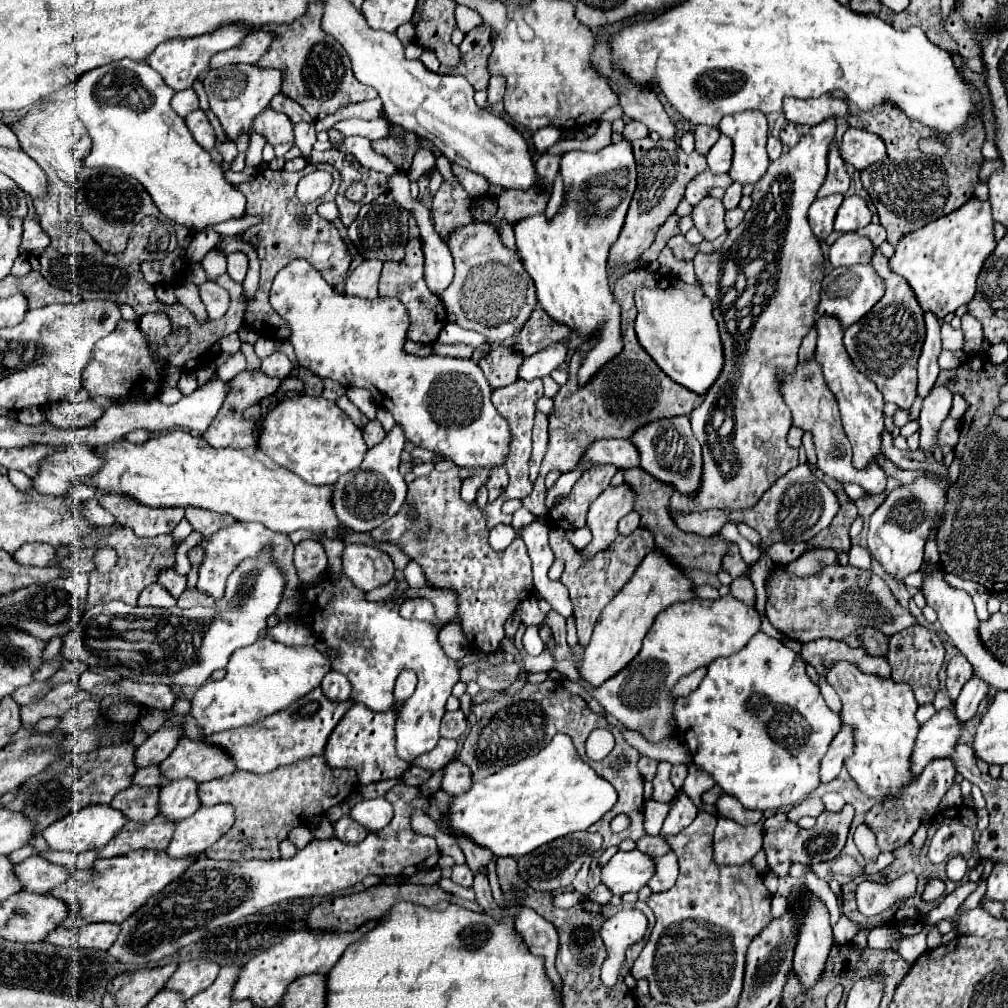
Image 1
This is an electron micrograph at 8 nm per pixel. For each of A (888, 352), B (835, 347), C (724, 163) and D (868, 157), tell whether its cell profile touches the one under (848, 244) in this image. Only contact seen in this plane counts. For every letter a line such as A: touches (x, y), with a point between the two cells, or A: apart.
A: touches (871, 254)
B: apart
C: apart
D: apart

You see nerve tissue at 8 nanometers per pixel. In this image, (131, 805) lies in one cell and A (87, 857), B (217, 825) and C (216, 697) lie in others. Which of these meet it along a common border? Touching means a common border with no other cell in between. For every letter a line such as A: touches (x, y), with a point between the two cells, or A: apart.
A: apart
B: apart
C: apart

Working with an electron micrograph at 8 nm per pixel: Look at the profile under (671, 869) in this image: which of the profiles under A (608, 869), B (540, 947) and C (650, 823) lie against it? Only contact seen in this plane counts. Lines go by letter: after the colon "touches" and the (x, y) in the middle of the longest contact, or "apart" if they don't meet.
A: touches (653, 872)
B: apart
C: apart

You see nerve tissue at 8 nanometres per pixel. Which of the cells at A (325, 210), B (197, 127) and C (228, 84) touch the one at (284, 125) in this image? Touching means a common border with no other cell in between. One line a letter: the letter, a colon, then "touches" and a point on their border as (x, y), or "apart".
A: apart
B: apart
C: touches (257, 115)

